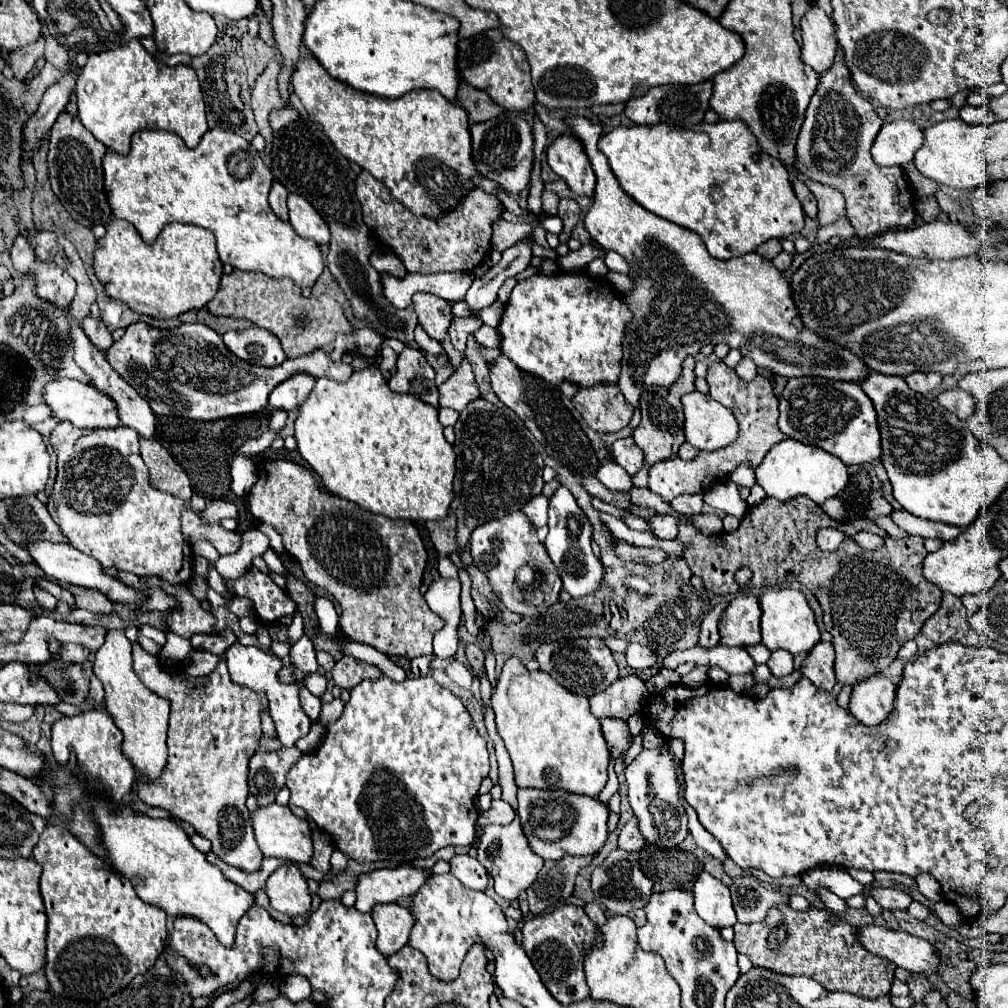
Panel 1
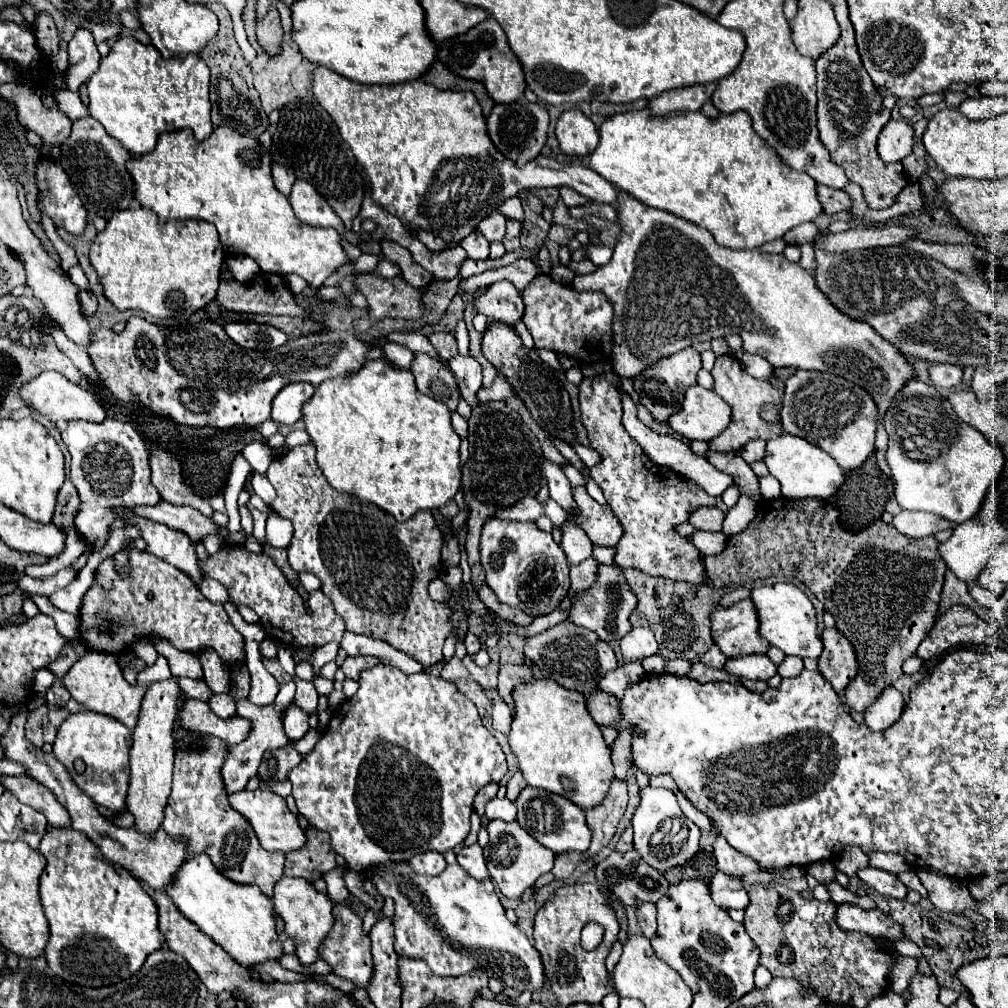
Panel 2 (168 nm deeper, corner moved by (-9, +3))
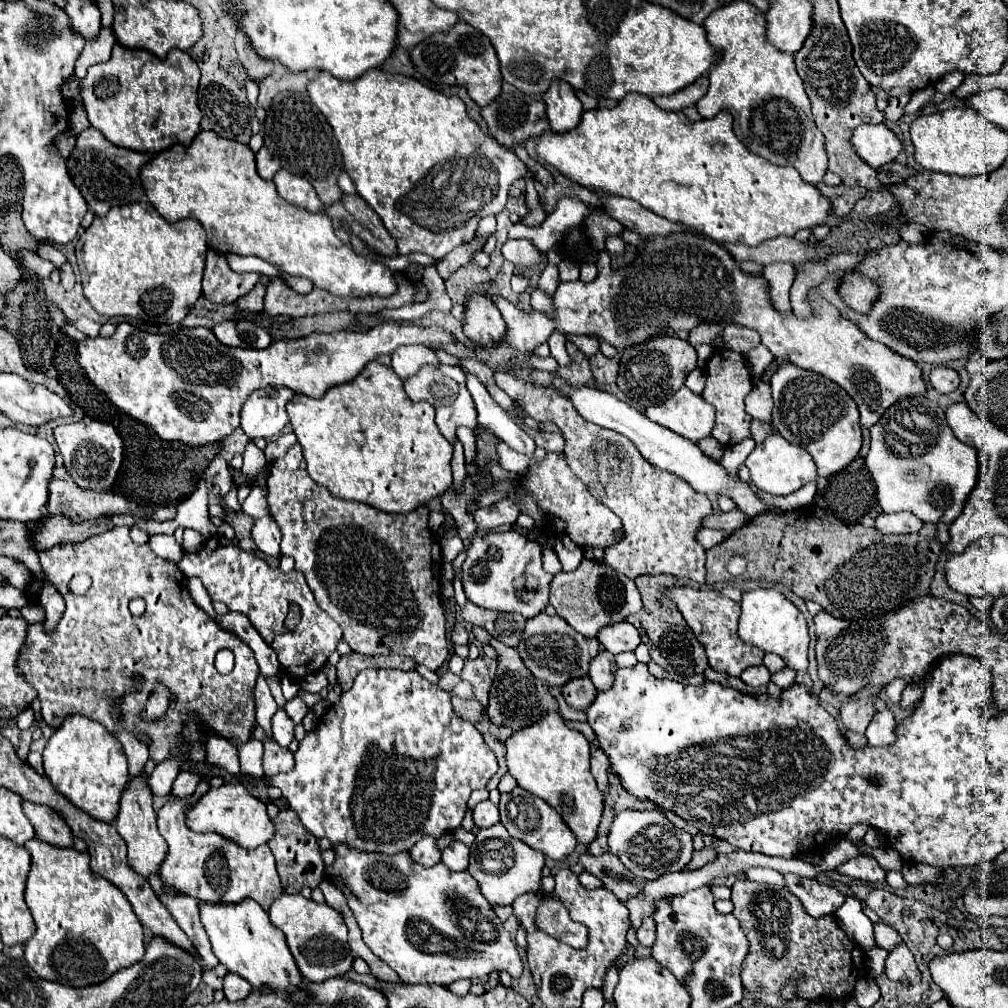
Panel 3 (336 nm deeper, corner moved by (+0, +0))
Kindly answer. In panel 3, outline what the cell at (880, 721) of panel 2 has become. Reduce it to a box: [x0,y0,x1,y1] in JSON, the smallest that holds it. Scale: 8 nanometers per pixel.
[866,707,896,747]

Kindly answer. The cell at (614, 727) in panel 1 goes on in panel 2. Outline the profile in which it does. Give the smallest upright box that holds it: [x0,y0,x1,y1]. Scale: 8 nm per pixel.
[587,690,619,726]

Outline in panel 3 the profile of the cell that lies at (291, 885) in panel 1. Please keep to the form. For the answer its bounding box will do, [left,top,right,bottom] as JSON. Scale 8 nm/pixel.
[268,893,354,983]

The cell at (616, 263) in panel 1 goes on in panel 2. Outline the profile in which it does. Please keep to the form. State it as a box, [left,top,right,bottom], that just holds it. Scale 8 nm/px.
[583,242,613,266]

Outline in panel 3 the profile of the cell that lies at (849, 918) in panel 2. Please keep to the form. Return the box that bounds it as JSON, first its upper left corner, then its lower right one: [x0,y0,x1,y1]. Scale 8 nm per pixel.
[784,875,844,917]

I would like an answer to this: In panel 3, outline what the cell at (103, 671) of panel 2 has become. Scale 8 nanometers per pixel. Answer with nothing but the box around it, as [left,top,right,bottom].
[116,729,150,775]

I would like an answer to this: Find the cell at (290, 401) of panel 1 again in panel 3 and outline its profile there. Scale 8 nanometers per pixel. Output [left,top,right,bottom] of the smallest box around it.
[242,387,294,437]

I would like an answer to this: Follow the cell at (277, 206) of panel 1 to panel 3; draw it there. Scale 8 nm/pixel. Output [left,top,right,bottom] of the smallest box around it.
[256,147,280,181]

